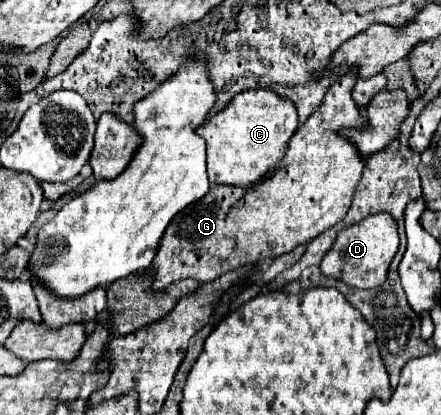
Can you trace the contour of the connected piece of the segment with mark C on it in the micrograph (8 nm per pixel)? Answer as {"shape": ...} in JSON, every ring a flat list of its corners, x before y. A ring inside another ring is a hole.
{"shape":[[269,89,243,91,215,117,207,119,197,133,207,141,207,175,211,183,251,185,263,179,287,153,289,139,297,131,297,107,291,99]]}

